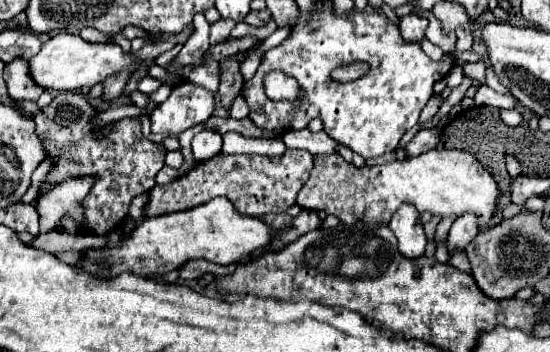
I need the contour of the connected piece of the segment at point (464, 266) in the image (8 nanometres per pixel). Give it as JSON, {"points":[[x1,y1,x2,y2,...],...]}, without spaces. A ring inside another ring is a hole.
{"points":[[455,251,450,257,449,263,462,272,471,272,469,260,463,251]]}

